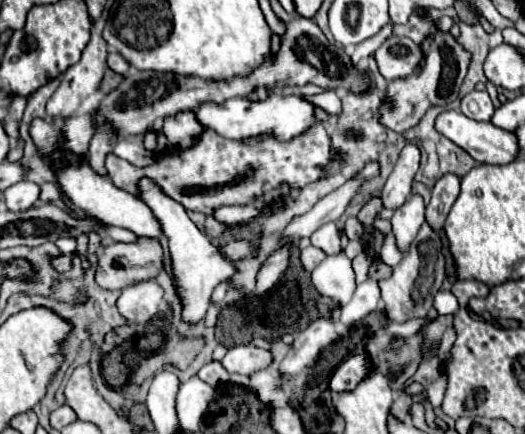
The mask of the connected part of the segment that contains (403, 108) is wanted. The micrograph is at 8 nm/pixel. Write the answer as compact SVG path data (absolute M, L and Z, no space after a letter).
M435 29L421 41L421 51L423 63L419 63L419 67L407 75L407 79L393 79L387 83L387 95L393 103L393 111L387 111L387 103L381 101L381 123L397 133L417 125L417 119L421 119L429 107L447 107L453 103L459 97L463 79L467 77L471 53L461 43L457 43L451 33Z

